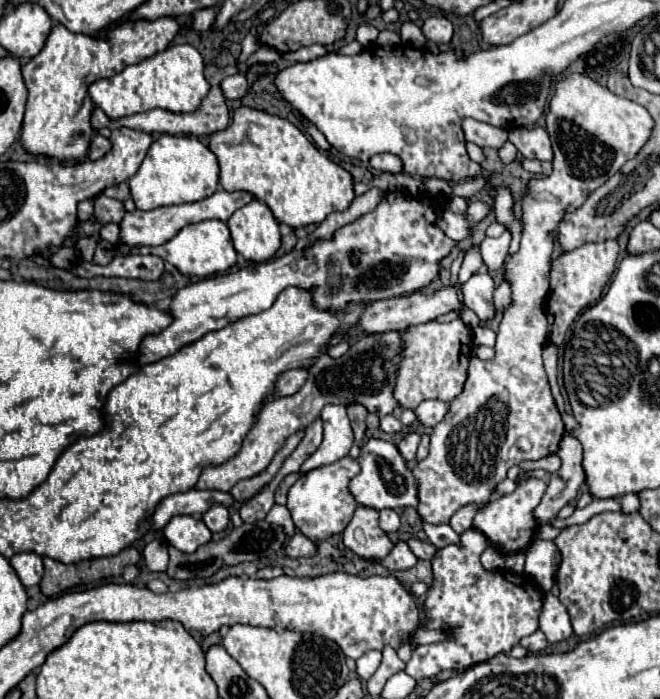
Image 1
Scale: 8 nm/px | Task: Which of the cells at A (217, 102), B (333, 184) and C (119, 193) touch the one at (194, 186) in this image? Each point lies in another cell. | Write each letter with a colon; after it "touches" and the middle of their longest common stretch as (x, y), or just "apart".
A: touches (177, 134)
B: touches (217, 164)
C: touches (129, 188)

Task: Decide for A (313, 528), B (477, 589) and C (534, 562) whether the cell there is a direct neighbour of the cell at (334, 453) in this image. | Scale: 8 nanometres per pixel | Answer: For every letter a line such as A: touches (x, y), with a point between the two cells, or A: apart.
A: touches (335, 461)
B: apart
C: apart

